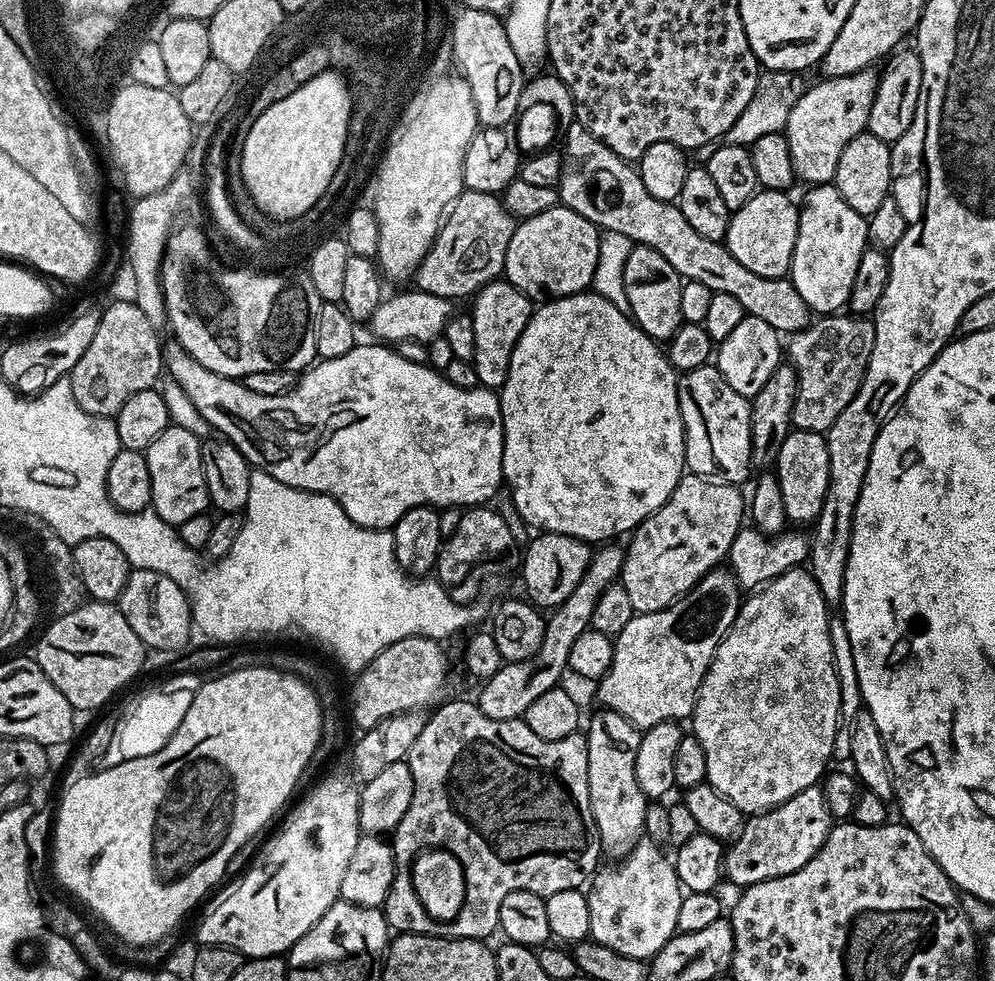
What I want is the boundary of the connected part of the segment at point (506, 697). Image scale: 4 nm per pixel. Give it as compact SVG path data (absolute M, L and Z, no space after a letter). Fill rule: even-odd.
M608 542L597 547L590 558L590 566L586 566L586 574L582 574L582 582L574 586L574 594L570 594L570 598L566 598L566 602L562 602L559 608L547 617L540 649L522 662L504 663L498 674L479 685L480 693L474 696L474 703L480 707L482 714L486 714L486 718L519 720L535 700L546 694L546 690L557 687L563 681L560 679L563 678L564 672L569 671L570 650L574 647L578 634L589 631L592 611L598 598L602 598L602 590L619 581L625 551L625 545L620 542Z

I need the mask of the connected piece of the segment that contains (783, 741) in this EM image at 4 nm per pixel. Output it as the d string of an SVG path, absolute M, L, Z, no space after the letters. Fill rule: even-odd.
M804 566L792 568L749 596L741 603L732 629L702 678L690 717L691 735L698 738L706 754L706 783L730 798L745 817L768 812L813 787L825 775L828 760L833 759L834 738L842 726L840 687L828 625L830 605L811 571Z

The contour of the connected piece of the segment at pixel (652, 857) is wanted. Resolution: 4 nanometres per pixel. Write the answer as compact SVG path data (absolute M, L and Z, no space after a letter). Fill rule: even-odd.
M642 838L636 845L631 848L627 854L619 861L620 864L617 868L608 868L603 872L603 870L597 871L593 875L590 881L590 887L587 889L586 895L588 897L588 905L590 906L590 930L588 931L589 937L595 940L596 943L602 946L610 946L610 950L614 950L618 954L626 954L626 958L638 958L645 962L651 961L653 956L658 954L658 950L662 950L662 946L666 946L666 942L670 942L670 938L676 935L678 926L678 906L682 906L682 898L685 893L680 887L680 879L676 873L676 865L668 856L663 852L661 845L657 841L650 840L647 838Z

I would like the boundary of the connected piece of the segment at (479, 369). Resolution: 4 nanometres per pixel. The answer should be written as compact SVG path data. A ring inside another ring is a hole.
M504 278L494 279L484 285L475 293L472 302L472 308L470 307L470 315L474 322L472 365L478 374L479 387L498 390L506 382L506 374L510 370L510 354L522 330L526 330L526 322L532 317L534 304L525 292L519 292Z

